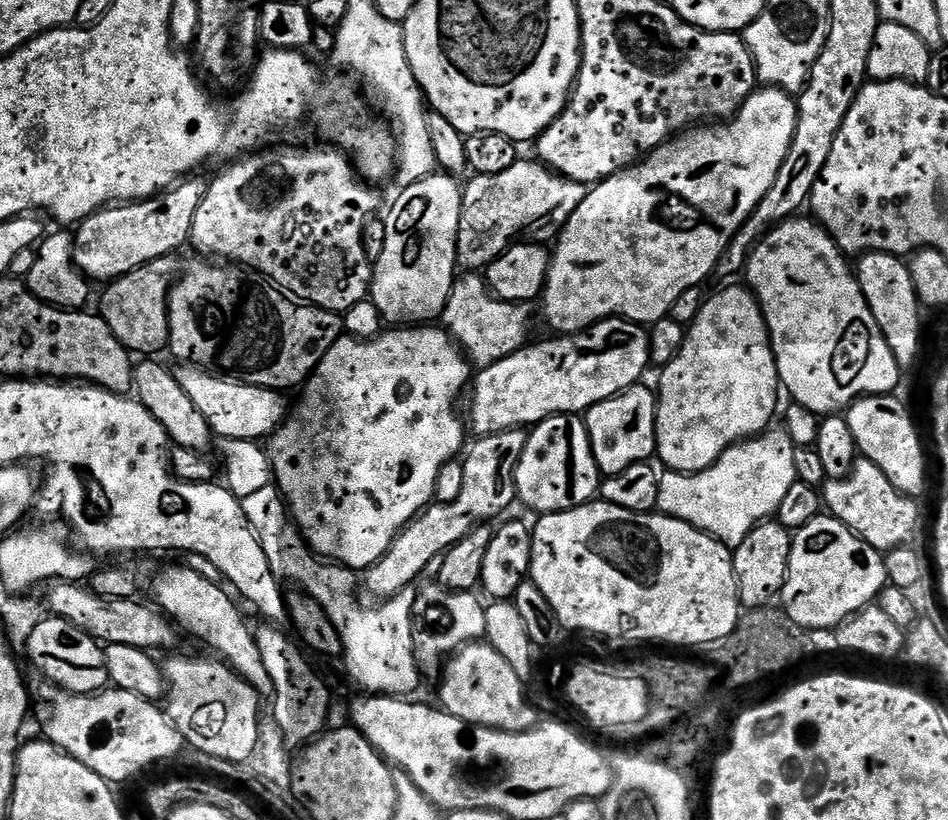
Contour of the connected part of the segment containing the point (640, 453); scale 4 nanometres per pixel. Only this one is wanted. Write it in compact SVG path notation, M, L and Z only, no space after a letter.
M645 386L629 388L628 391L610 398L606 402L598 402L593 408L589 408L586 413L586 423L588 425L588 437L592 443L592 453L596 459L604 476L622 474L626 466L634 466L651 461L656 456L656 405L658 396Z

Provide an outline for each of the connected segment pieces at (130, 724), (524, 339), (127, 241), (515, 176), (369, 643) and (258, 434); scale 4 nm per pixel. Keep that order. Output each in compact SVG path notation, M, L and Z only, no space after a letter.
M51 682L41 685L34 718L36 714L44 731L43 739L56 745L65 756L72 756L82 766L94 770L103 780L128 780L143 768L185 751L184 738L168 719L165 709L138 694L112 686L90 696L79 696Z
M460 274L450 290L442 324L448 335L460 345L469 365L477 369L489 368L529 343L528 310L528 304L511 304L493 295L486 287L483 275Z
M188 178L171 190L151 200L125 202L119 206L101 208L80 221L74 232L72 257L79 272L89 281L111 282L171 257L180 247L189 243L194 214L206 191L205 181Z
M517 158L514 166L502 170L498 174L476 174L472 181L462 188L460 197L460 225L458 226L458 238L456 239L456 263L464 270L484 270L492 264L513 244L517 243L527 232L536 232L539 228L548 228L551 224L562 226L582 206L587 198L589 185L579 184L573 180L567 180L559 176L546 165L535 159L524 160Z
M271 484L246 496L241 504L247 522L265 551L267 562L277 579L288 579L296 584L294 586L317 600L322 610L326 610L330 622L334 622L340 635L343 655L348 655L348 676L360 687L359 691L374 696L411 697L411 692L422 681L412 633L412 611L417 589L409 586L396 595L396 612L388 612L385 616L367 612L352 597L356 584L358 588L357 573L343 564L321 560L312 552L293 523L287 503L275 485Z
M191 366L177 367L175 373L178 386L182 386L184 393L190 397L190 402L198 406L198 411L206 417L213 433L222 439L263 441L271 437L289 415L289 405L284 405L284 400L280 397L283 395L277 389L242 384L238 380Z

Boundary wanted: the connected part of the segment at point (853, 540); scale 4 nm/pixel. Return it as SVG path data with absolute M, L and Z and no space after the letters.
M821 514L814 522L795 529L788 577L779 599L784 600L783 612L798 626L809 630L836 630L845 620L851 620L856 613L869 607L887 584L882 553L854 535L835 516Z

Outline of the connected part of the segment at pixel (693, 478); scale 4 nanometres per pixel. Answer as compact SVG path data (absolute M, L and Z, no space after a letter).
M772 426L752 437L741 440L725 450L706 470L701 472L665 471L660 477L656 508L721 540L725 546L740 544L756 527L775 517L778 506L790 486L797 482L794 454L797 447L783 427Z

